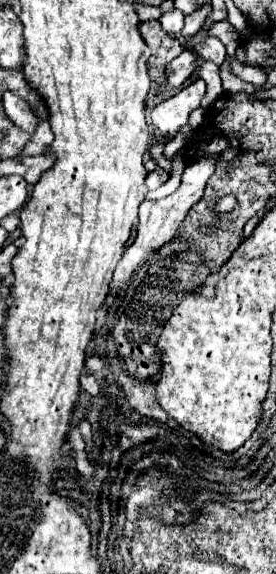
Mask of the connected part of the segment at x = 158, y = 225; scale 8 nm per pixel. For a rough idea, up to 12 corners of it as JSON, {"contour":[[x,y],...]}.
{"contour":[[191,163],[179,189],[139,207],[133,245],[119,261],[111,291],[171,241],[215,171]]}

